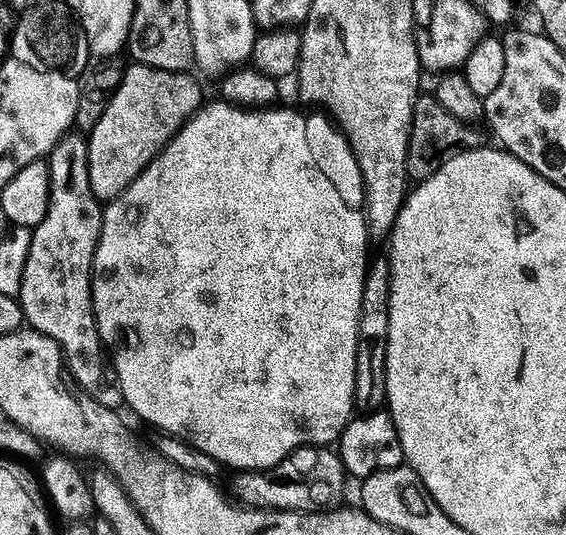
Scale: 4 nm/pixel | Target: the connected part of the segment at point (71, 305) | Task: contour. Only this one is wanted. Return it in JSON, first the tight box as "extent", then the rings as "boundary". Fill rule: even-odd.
{"extent":[17,132,123,410],"boundary":[[[70,132],[54,145],[48,155],[50,203],[44,220],[33,227],[28,264],[24,264],[24,280],[17,299],[22,305],[23,319],[33,329],[56,340],[69,377],[97,402],[110,410],[118,410],[123,405],[122,391],[117,385],[105,386],[102,383],[100,323],[94,317],[94,297],[90,295],[103,207],[88,180],[86,143],[87,139],[81,133]]]}

